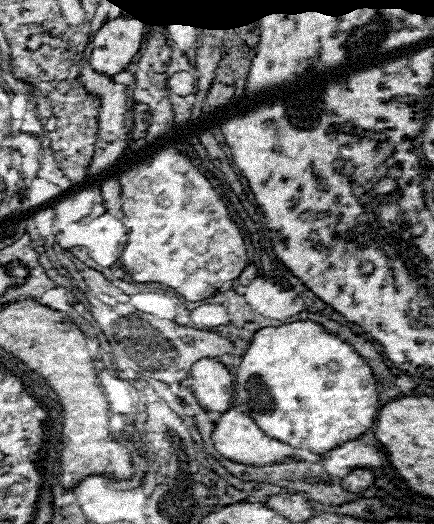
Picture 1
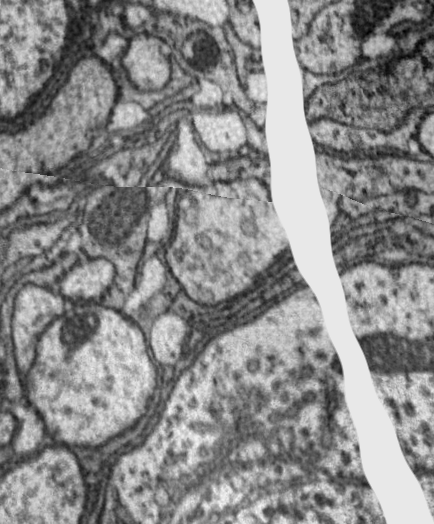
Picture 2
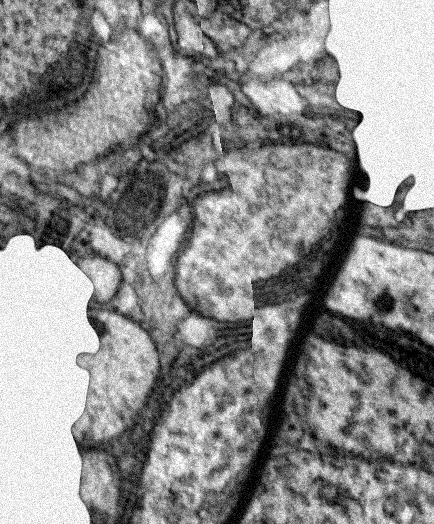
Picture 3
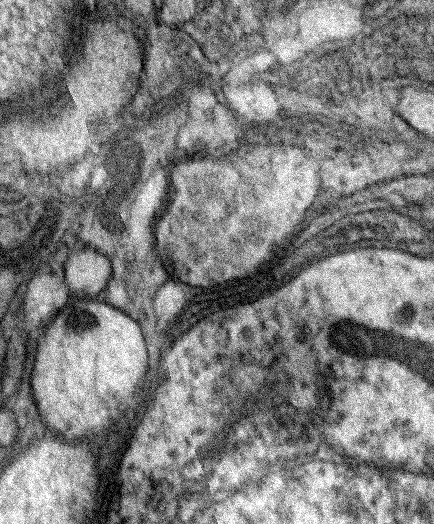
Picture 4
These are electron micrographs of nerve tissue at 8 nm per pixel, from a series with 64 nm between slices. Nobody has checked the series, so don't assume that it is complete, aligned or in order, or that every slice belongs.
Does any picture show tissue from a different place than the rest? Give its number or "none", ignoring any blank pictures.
none

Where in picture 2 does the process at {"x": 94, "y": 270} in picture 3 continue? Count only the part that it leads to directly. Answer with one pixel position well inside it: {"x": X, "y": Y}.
{"x": 88, "y": 280}

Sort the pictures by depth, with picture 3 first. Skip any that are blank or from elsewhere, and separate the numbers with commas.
3, 4, 1, 2

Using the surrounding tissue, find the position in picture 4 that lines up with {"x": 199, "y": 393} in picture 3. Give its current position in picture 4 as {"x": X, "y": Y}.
{"x": 175, "y": 358}

